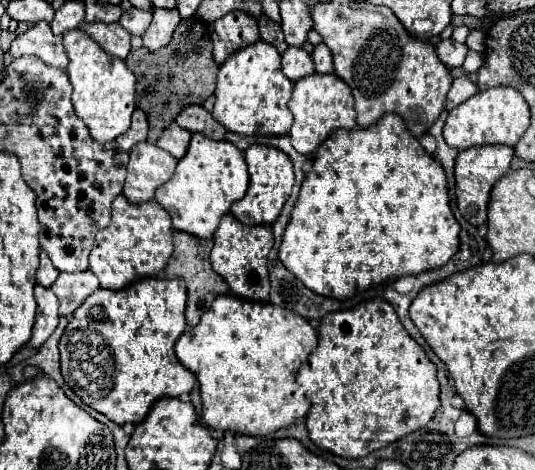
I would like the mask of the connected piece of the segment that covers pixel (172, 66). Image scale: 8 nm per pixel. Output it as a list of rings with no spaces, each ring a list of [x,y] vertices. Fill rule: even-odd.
[[[199,16],[181,20],[169,46],[149,52],[147,48],[133,48],[127,56],[127,68],[137,74],[137,108],[147,114],[149,136],[147,142],[155,144],[161,132],[175,122],[179,112],[191,104],[203,104],[213,92],[219,66],[211,56],[209,28]]]

